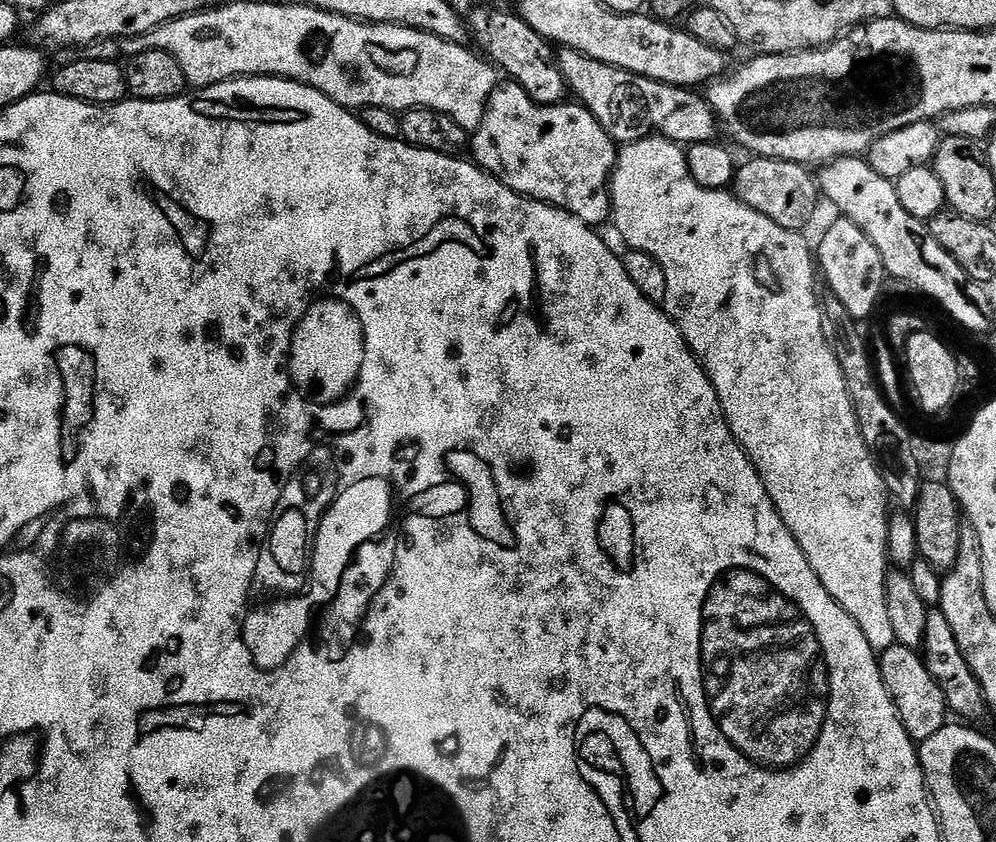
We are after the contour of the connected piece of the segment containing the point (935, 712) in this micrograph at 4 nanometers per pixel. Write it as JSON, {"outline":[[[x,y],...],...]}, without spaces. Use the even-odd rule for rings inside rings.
{"outline":[[[895,643],[891,644],[885,652],[879,653],[878,659],[886,690],[892,695],[900,721],[912,735],[913,741],[928,740],[934,734],[938,734],[938,730],[945,728],[950,709],[944,701],[938,682],[930,674],[925,657],[915,648],[907,648]]]}

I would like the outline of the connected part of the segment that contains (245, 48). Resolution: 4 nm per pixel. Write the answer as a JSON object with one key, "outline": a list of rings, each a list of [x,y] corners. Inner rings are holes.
{"outline":[[[228,4],[209,8],[202,12],[195,12],[193,16],[184,16],[181,20],[169,20],[168,23],[158,26],[147,35],[139,37],[139,47],[144,50],[168,52],[182,66],[185,81],[193,89],[209,88],[212,84],[221,84],[223,80],[234,80],[237,76],[282,76],[285,80],[297,80],[300,84],[310,86],[322,94],[338,102],[349,110],[363,110],[366,108],[385,108],[400,114],[409,108],[433,108],[435,112],[446,114],[458,122],[458,126],[465,128],[469,134],[478,130],[482,118],[488,109],[488,99],[498,87],[498,72],[483,55],[477,54],[471,47],[464,48],[463,43],[456,43],[436,37],[432,33],[420,32],[418,29],[405,28],[400,24],[371,24],[361,20],[352,20],[350,17],[339,16],[338,13],[324,12],[322,9],[303,4]]]}

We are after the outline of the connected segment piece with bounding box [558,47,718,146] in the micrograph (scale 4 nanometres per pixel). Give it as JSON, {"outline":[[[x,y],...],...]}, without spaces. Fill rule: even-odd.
{"outline":[[[561,47],[558,52],[564,81],[573,93],[577,92],[579,103],[598,118],[598,122],[617,145],[623,146],[648,137],[664,137],[681,146],[707,144],[718,132],[716,113],[707,99],[688,86],[663,84],[636,73],[627,72],[596,61],[576,49]]]}

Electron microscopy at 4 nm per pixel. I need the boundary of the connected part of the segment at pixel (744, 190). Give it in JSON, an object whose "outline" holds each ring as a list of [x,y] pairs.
{"outline":[[[765,156],[748,158],[743,165],[739,165],[735,173],[734,193],[754,210],[766,214],[778,226],[782,226],[791,232],[800,232],[812,220],[816,212],[816,203],[822,200],[822,193],[817,177],[812,176],[807,167],[785,160],[775,160]]]}

